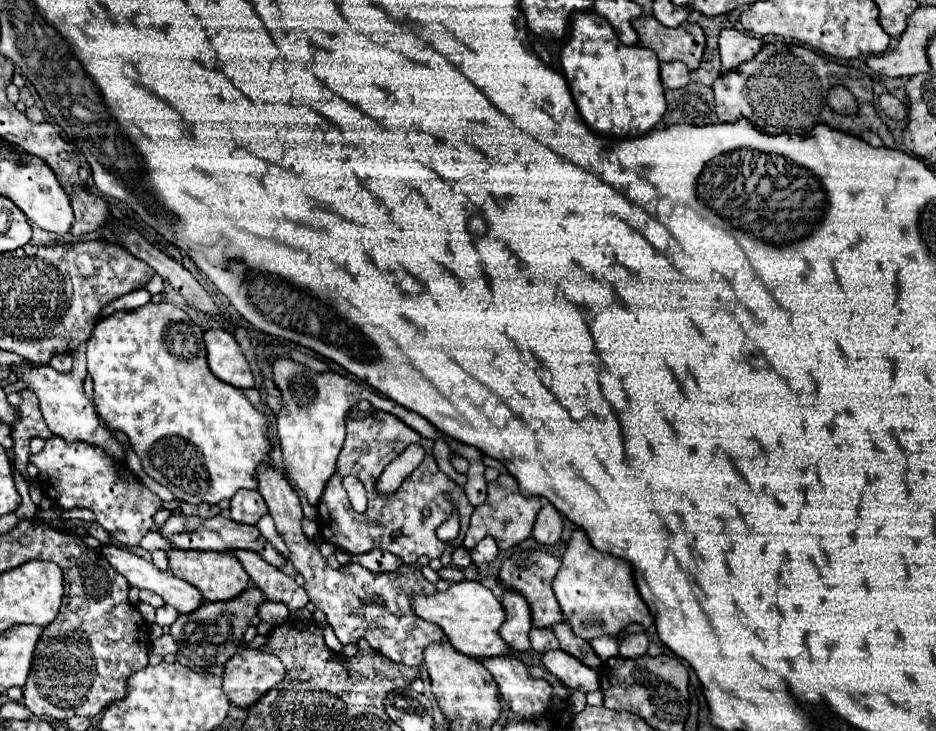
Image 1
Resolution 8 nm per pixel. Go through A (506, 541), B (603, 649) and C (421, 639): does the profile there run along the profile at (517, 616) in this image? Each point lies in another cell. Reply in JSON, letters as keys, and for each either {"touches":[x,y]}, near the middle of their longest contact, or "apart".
{"A":"apart","B":"apart","C":"apart"}

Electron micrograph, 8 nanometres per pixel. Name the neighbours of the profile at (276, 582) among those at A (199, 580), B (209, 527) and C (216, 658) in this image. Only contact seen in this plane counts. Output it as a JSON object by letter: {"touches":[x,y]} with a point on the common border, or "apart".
{"A":{"touches":[241,565]},"B":{"touches":[256,553]},"C":{"touches":[259,589]}}

